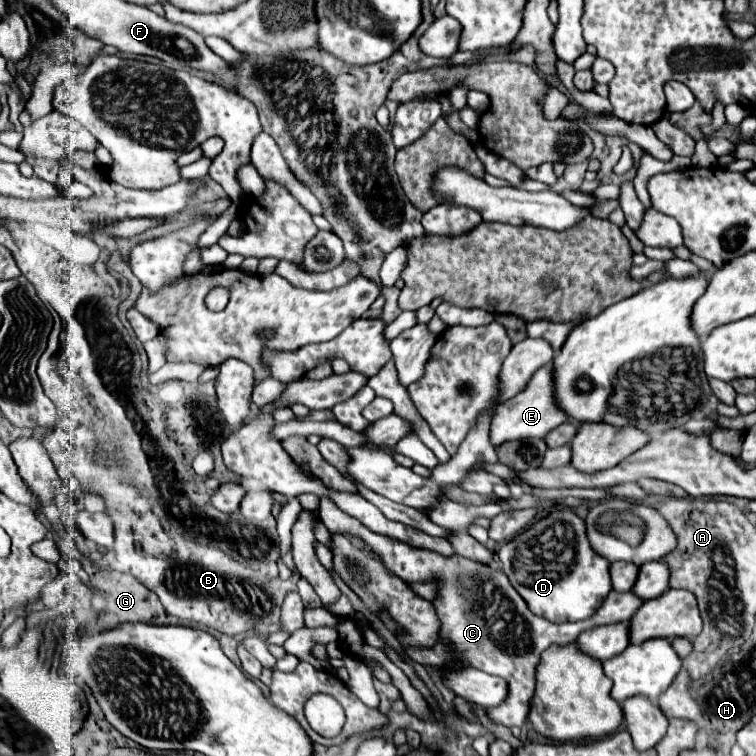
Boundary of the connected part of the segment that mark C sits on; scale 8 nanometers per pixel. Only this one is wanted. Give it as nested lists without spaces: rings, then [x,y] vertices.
[[[327,497],[320,498],[319,515],[321,521],[331,533],[355,534],[361,536],[371,550],[383,560],[387,570],[395,576],[399,576],[405,582],[441,582],[439,596],[435,600],[435,610],[441,620],[441,632],[439,640],[433,648],[403,648],[409,658],[421,665],[440,666],[445,660],[453,658],[453,652],[461,652],[461,656],[471,666],[481,666],[483,672],[501,676],[509,684],[509,696],[501,706],[489,708],[489,716],[493,722],[503,724],[507,728],[521,726],[527,720],[529,714],[529,702],[533,698],[535,690],[535,676],[533,670],[537,668],[539,656],[543,650],[547,650],[551,644],[565,646],[573,640],[577,640],[577,634],[583,630],[601,626],[601,624],[613,624],[613,622],[629,622],[631,616],[639,610],[643,604],[641,598],[633,592],[617,592],[611,590],[603,606],[597,610],[595,616],[581,620],[581,622],[565,622],[555,624],[541,616],[535,616],[525,600],[515,592],[515,588],[509,584],[505,572],[501,572],[495,566],[483,566],[479,562],[473,562],[469,558],[461,558],[459,554],[451,558],[443,558],[441,554],[411,548],[409,544],[403,544],[393,538],[385,538],[381,534],[373,534],[369,528],[365,528],[359,520],[341,511],[333,501]]]

